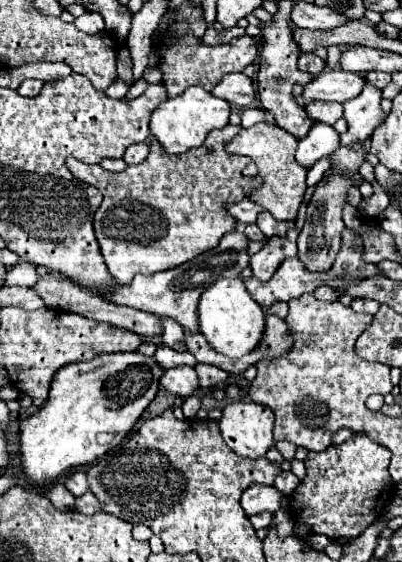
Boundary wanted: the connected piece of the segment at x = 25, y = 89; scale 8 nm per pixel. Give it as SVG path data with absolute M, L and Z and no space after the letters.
M27 79L27 81L23 81L21 85L19 85L19 95L23 95L23 97L35 97L35 95L39 95L39 91L41 91L41 87L43 87L43 81L39 81L39 79Z

